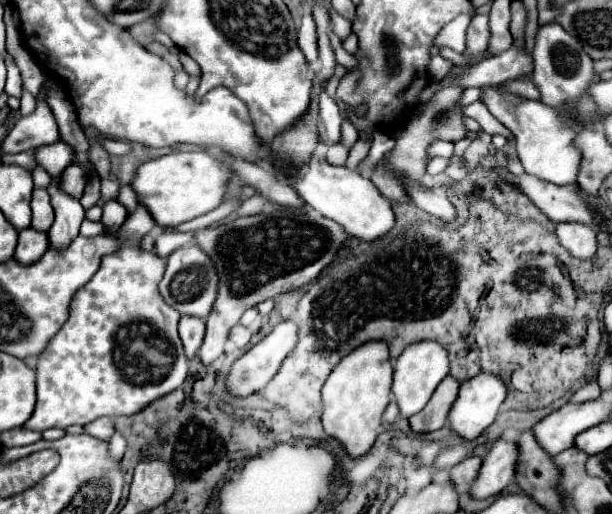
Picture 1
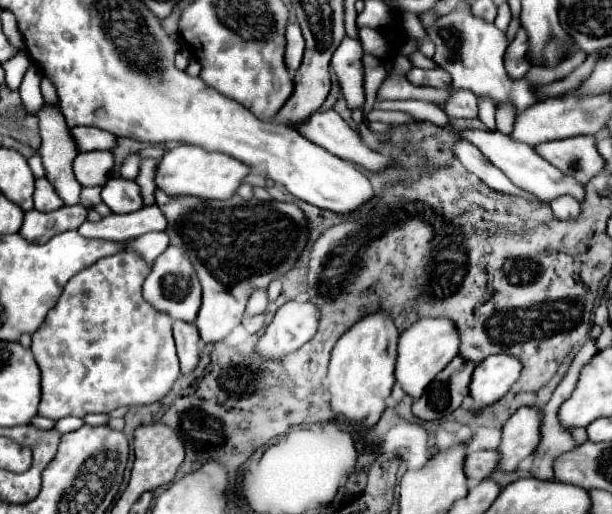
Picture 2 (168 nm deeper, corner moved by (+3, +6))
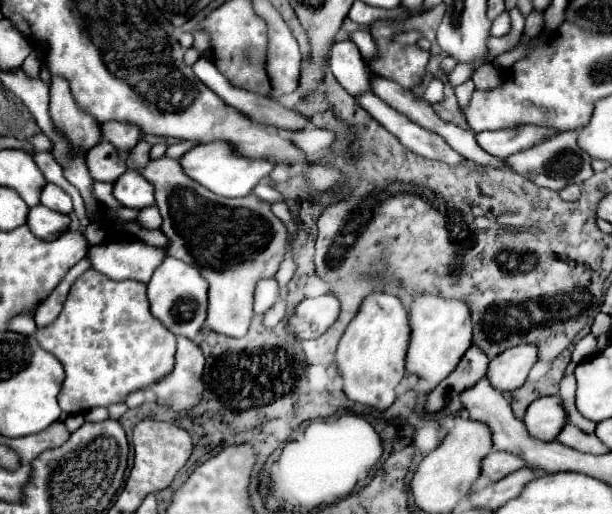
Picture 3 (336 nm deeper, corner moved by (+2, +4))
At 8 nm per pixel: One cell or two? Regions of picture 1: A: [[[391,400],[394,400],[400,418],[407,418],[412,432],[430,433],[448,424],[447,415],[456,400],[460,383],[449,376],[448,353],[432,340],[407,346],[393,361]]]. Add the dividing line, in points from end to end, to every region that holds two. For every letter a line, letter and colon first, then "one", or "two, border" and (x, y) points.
A: two, border (447, 374), (434, 388), (430, 398), (423, 407), (407, 418)

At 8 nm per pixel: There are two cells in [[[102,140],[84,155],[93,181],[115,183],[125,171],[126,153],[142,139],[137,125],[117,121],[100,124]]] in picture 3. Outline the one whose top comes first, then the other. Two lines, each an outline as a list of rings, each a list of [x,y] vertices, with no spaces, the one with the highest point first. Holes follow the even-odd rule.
[[[109,121],[100,124],[100,130],[102,139],[113,144],[119,154],[124,156],[142,139],[140,128],[133,124]]]
[[[105,139],[90,148],[84,155],[84,162],[96,182],[115,183],[127,171],[126,157]]]

